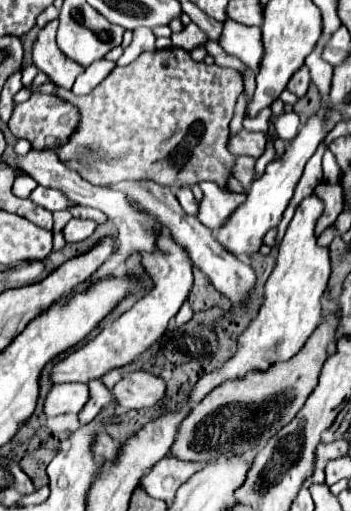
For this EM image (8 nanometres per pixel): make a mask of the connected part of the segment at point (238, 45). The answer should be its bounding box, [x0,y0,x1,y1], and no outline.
[218,20,264,72]

